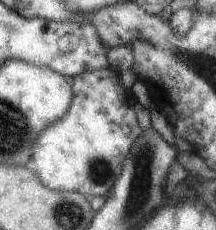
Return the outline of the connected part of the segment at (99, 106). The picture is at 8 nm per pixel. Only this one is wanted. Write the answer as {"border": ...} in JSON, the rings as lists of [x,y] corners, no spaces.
{"border":[[[107,67],[84,71],[69,79],[73,97],[67,111],[59,119],[46,125],[36,135],[30,147],[29,165],[35,167],[35,175],[45,187],[50,190],[77,192],[90,199],[96,195],[105,196],[117,179],[129,148],[142,132],[118,75],[118,71]]]}

